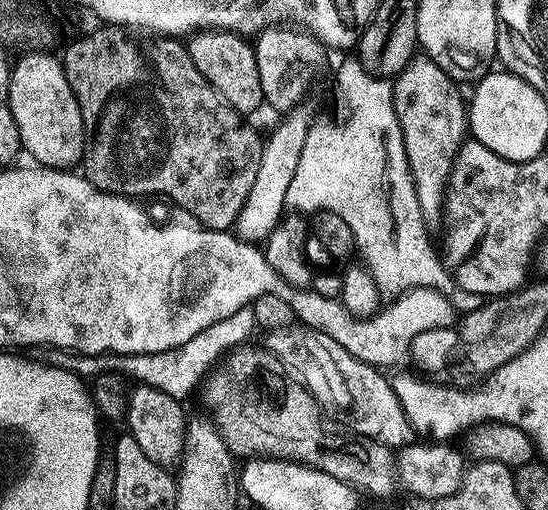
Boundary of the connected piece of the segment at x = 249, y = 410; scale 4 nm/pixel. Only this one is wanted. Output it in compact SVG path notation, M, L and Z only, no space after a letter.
M247 344L230 353L226 362L226 366L220 365L206 379L205 385L207 384L207 402L211 405L212 410L210 413L218 424L220 434L232 455L290 458L292 461L301 461L309 466L315 466L323 472L329 473L334 479L349 483L356 489L362 486L363 466L359 466L359 462L351 462L351 458L347 458L347 454L335 454L335 450L331 450L331 446L327 446L327 442L333 436L323 430L321 424L323 416L319 403L315 401L315 397L308 392L302 382L285 373L284 367L276 362L272 354L263 348L254 350L251 344Z

